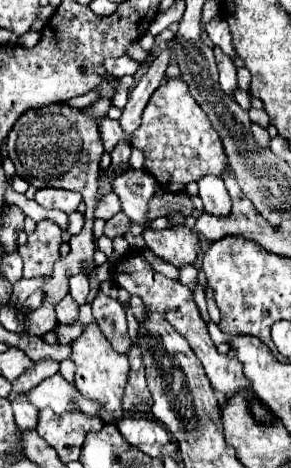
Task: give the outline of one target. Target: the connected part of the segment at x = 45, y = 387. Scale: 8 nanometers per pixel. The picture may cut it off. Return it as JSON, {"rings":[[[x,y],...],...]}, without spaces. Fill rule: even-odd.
{"rings":[[[58,373],[44,379],[40,385],[32,387],[28,391],[28,397],[36,409],[44,409],[50,405],[54,409],[54,413],[62,413],[70,407],[80,407],[80,411],[84,411],[88,415],[96,415],[96,409],[98,409],[98,405],[94,401],[84,399],[76,391],[76,387],[66,383]]]}

